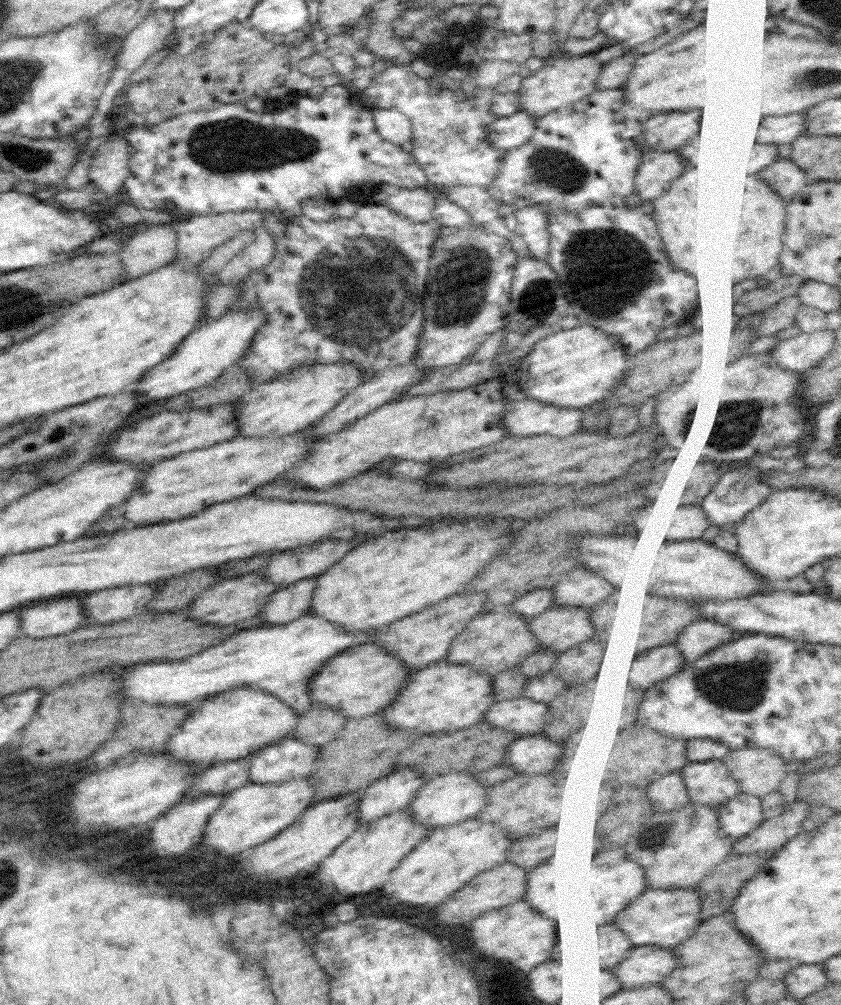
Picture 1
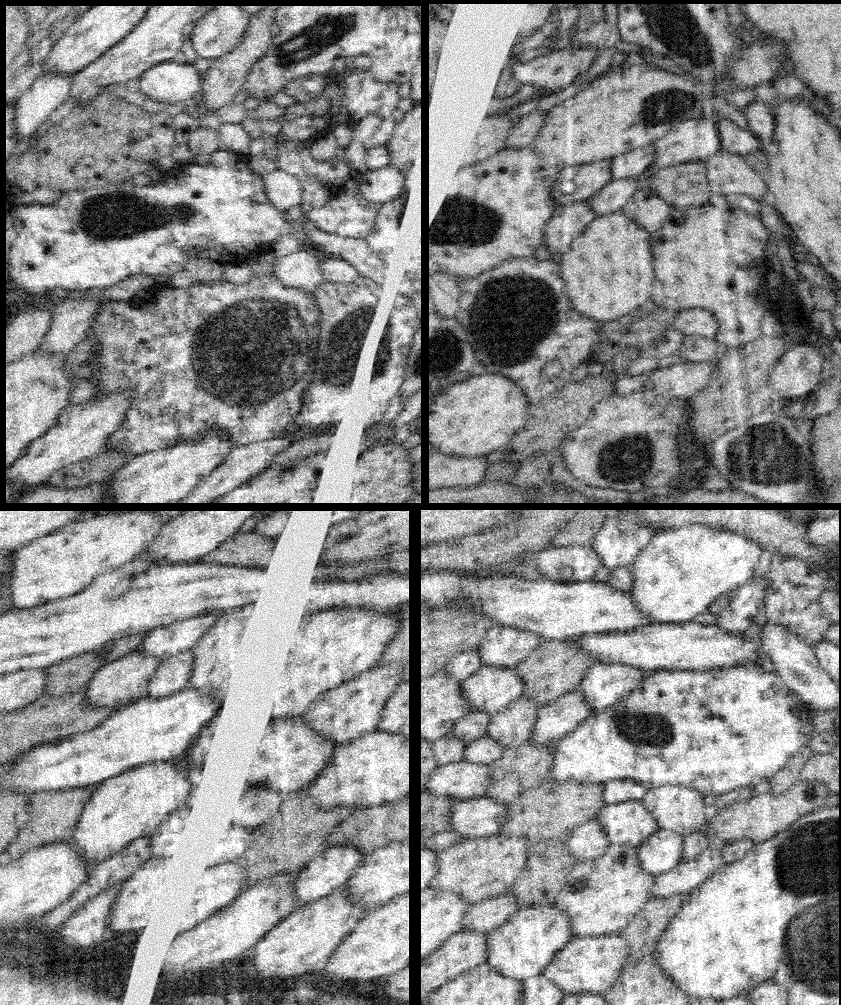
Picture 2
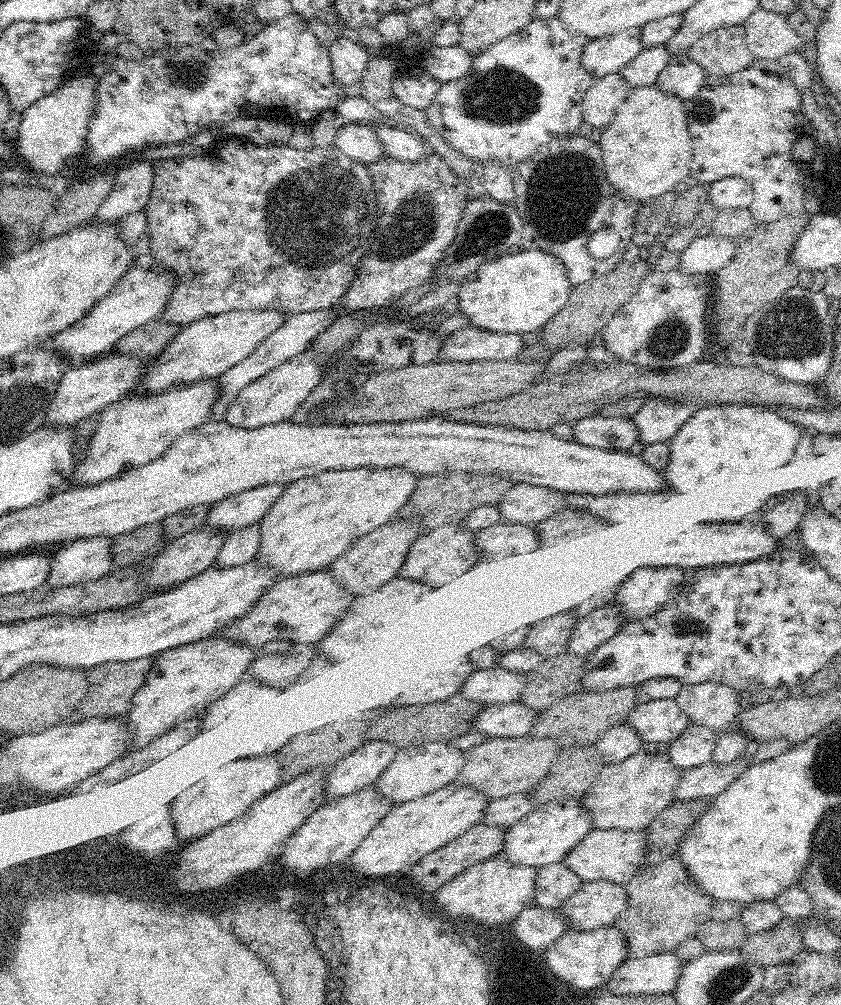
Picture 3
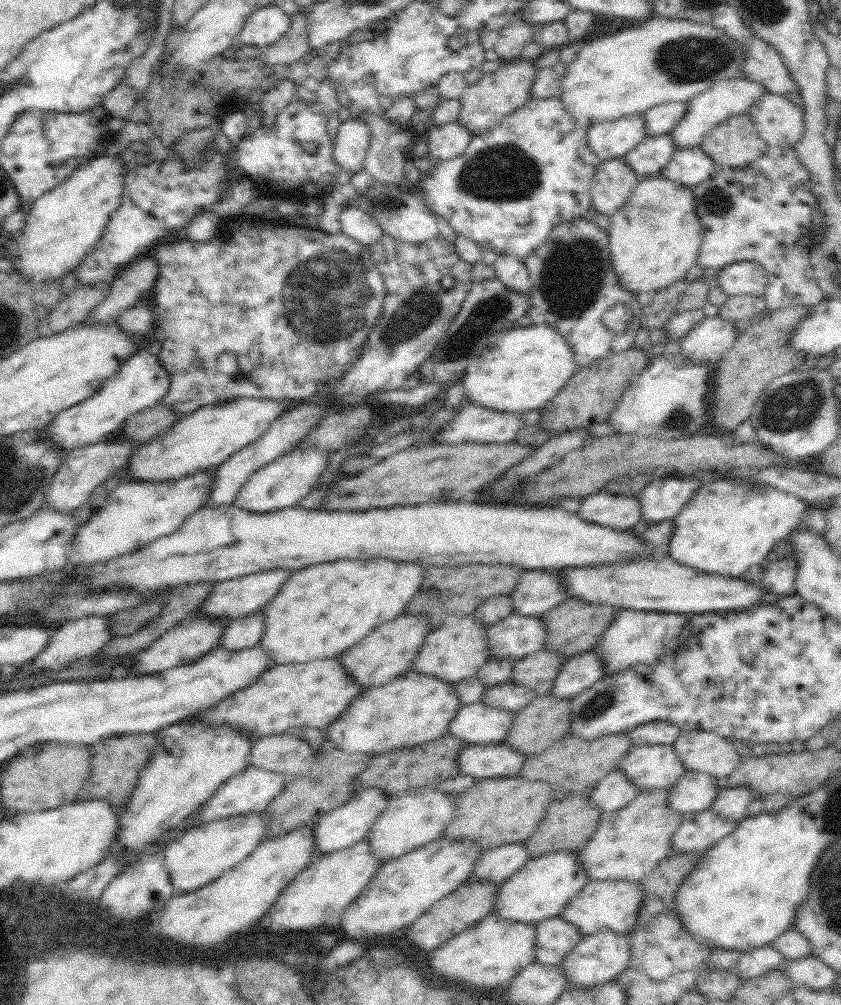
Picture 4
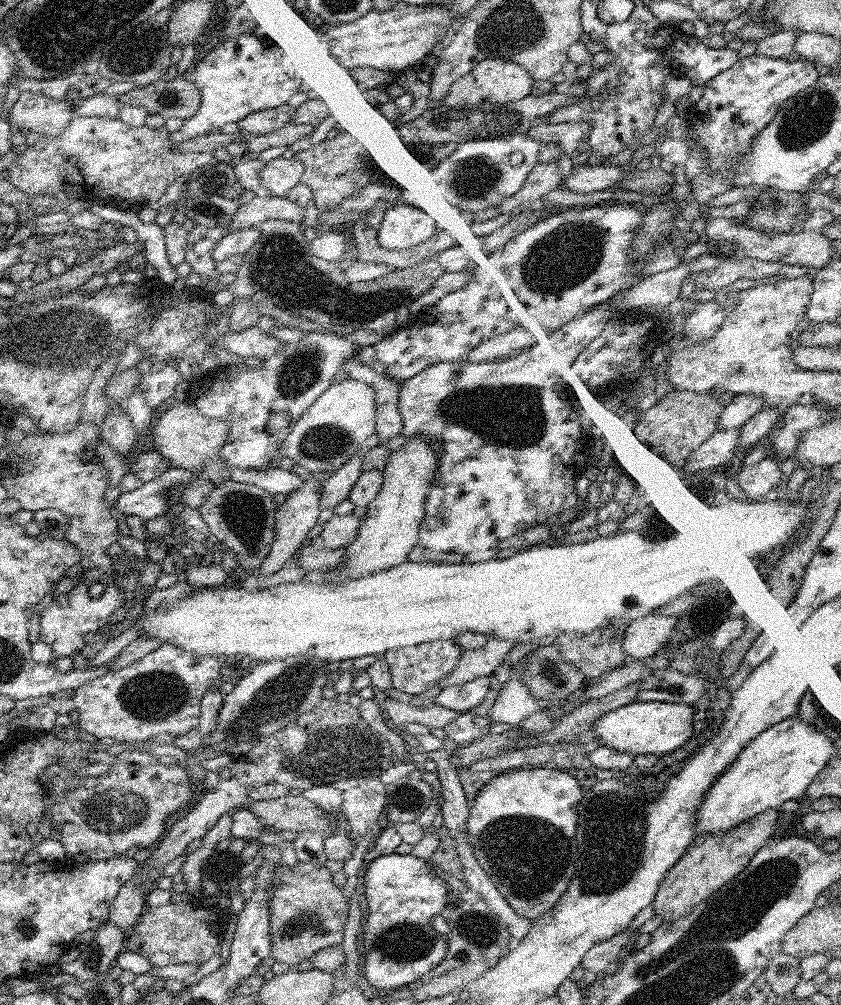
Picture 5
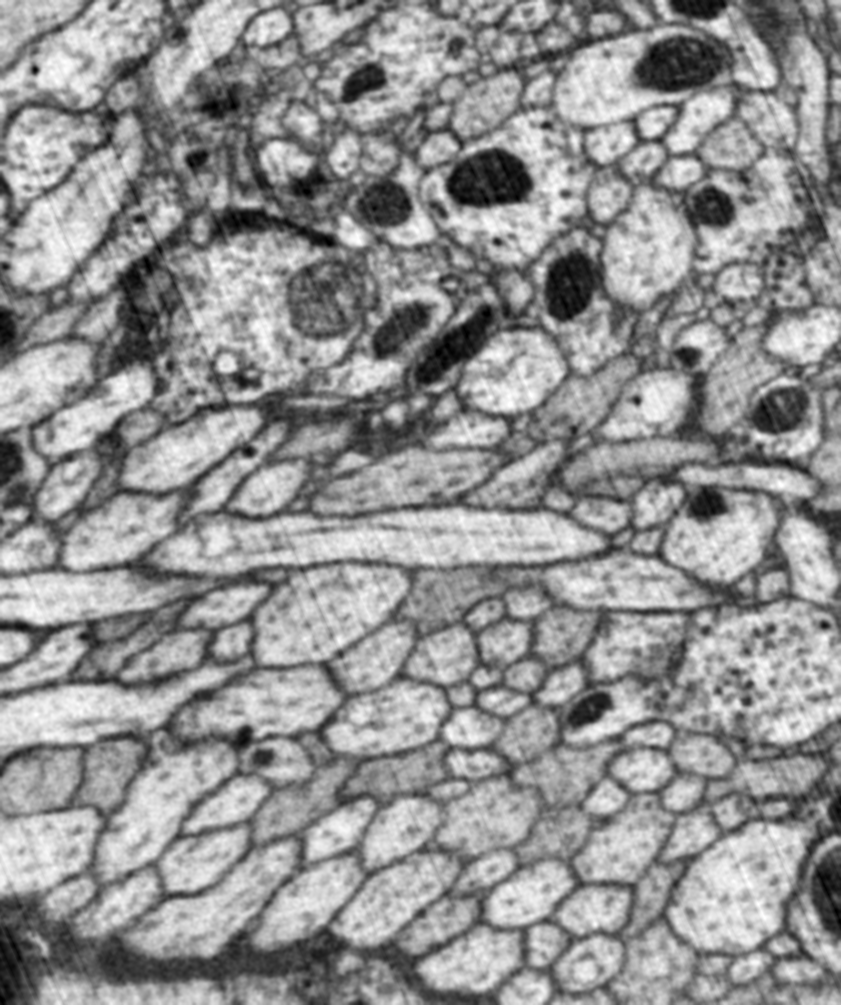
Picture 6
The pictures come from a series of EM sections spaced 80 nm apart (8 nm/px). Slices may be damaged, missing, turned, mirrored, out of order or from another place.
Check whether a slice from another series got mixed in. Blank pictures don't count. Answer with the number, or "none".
5

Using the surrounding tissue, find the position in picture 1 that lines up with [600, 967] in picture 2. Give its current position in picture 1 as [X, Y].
[663, 925]

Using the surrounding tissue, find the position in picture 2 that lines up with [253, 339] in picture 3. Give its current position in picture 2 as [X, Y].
[185, 478]

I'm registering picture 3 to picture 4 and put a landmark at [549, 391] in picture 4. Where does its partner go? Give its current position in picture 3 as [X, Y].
[536, 318]

